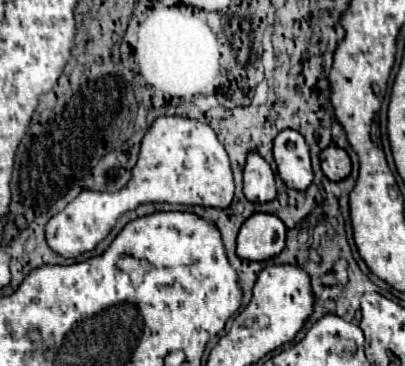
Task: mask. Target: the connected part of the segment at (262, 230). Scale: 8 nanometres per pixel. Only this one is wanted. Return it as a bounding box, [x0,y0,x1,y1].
[236,214,286,262]

